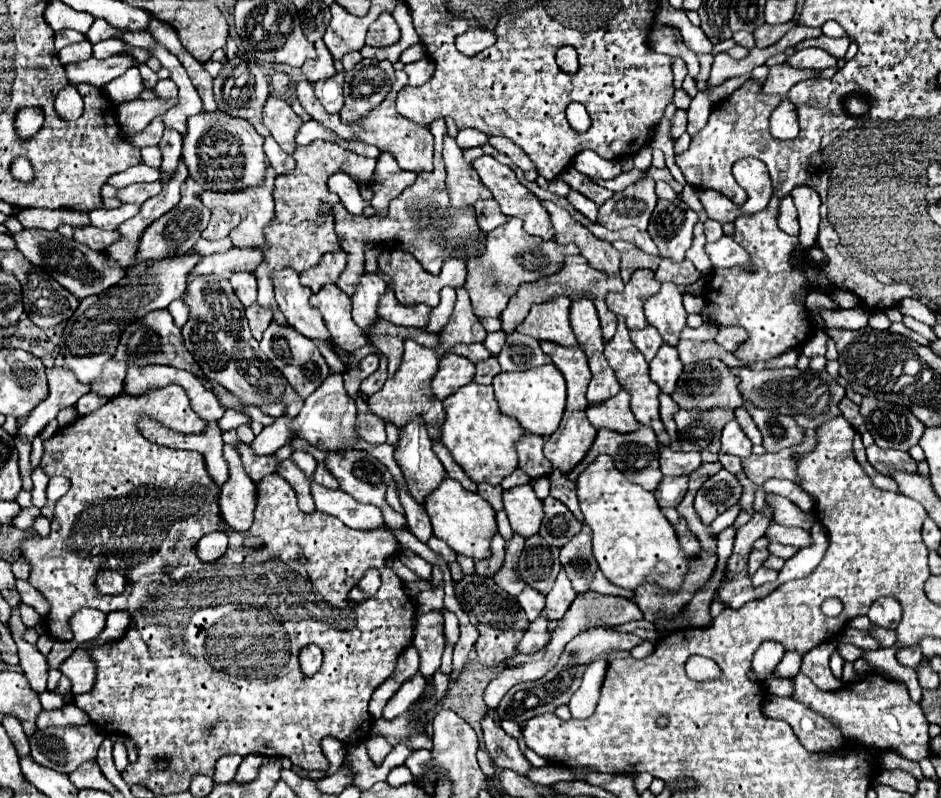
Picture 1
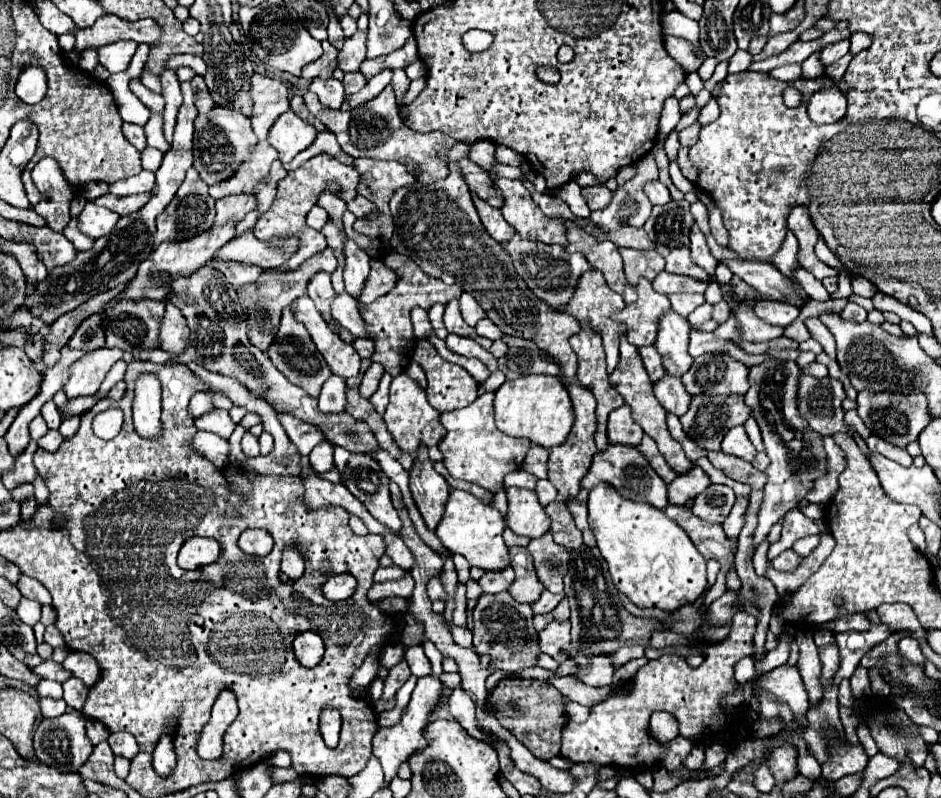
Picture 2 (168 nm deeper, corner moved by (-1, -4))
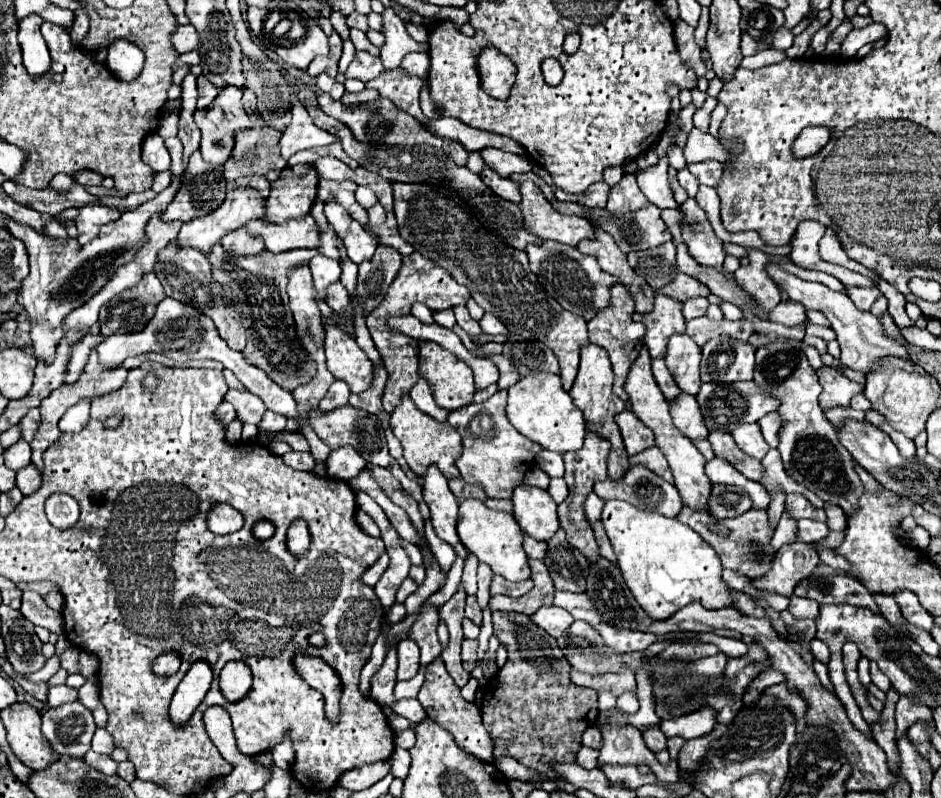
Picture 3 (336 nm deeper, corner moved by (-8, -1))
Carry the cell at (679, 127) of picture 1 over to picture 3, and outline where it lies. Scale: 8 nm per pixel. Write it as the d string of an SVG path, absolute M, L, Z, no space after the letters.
M673 147L673 149L669 149L669 165L671 165L673 169L683 169L683 167L687 165L681 147Z

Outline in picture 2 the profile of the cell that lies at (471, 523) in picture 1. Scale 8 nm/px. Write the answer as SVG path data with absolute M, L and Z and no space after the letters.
M452 490L446 504L446 512L436 528L436 536L452 554L462 554L470 562L470 566L500 572L502 568L510 566L508 546L502 540L504 528L506 528L504 516L496 508L492 508L490 504L484 504L470 492Z

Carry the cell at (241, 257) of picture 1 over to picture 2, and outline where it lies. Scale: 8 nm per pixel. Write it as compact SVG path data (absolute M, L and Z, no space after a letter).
M248 230L232 238L228 244L224 244L224 248L216 252L216 256L226 262L258 264L266 270L266 268L280 268L296 250L298 250L298 236L282 236L278 238L276 244L268 244L260 242L252 234L252 230Z

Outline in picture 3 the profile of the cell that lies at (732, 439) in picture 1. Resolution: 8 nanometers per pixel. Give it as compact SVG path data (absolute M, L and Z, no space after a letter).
M757 423L739 425L731 435L733 435L737 447L739 447L743 453L747 453L747 455L751 455L751 457L755 457L755 459L763 459L765 453L769 451L769 445L765 443L765 439L763 439L763 435L761 435Z

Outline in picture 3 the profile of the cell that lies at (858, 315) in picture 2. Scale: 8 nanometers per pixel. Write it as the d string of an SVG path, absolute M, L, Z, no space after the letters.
M847 289L847 295L851 297L857 309L869 311L871 305L881 297L881 291L879 289Z

